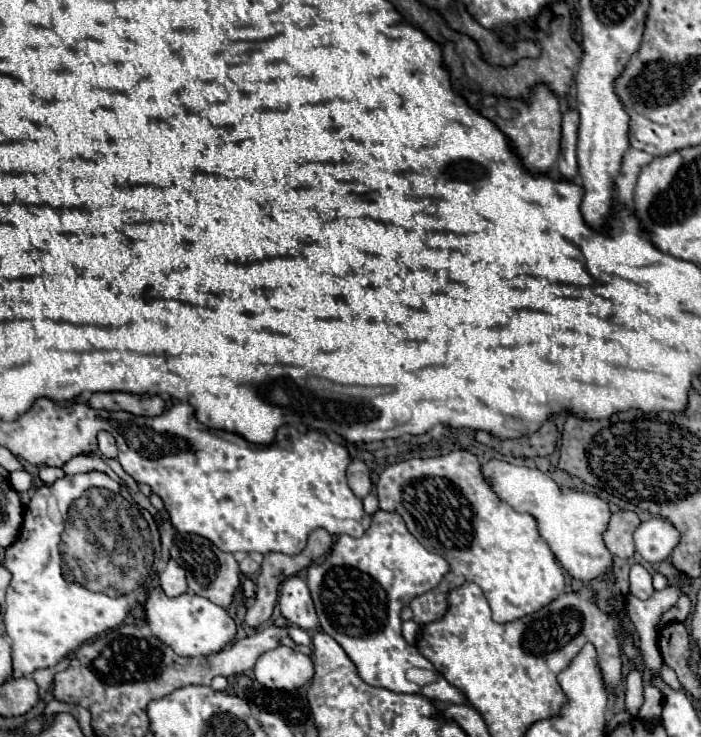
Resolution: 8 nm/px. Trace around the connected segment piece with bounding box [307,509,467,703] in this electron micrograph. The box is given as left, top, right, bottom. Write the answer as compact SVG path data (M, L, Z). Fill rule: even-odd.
M377 511L371 515L371 527L365 531L363 537L353 539L349 535L339 535L335 541L333 551L323 559L321 563L313 563L309 567L307 575L307 585L317 609L317 617L321 623L321 629L331 635L349 655L349 659L355 663L359 677L373 687L383 687L395 693L419 693L427 699L433 701L443 701L443 703L467 703L463 693L449 685L443 677L439 677L433 683L427 685L417 685L407 679L407 671L417 667L417 669L429 669L435 671L433 665L413 647L407 645L407 641L401 635L401 609L409 605L413 597L419 597L433 587L439 585L443 575L449 571L449 565L443 557L429 553L407 529L403 517L393 511Z

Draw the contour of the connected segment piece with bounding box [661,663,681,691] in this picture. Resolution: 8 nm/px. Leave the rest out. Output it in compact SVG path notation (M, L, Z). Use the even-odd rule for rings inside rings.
M663 663L663 667L661 667L661 679L669 685L669 687L673 687L673 689L681 689L681 683L679 683L679 679L677 679L677 675L675 675L675 671L671 669L671 667L667 667L665 663Z

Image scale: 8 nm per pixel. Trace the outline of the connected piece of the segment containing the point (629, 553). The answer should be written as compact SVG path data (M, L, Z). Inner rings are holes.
M615 511L609 521L609 529L605 533L607 549L621 559L631 559L635 555L633 531L639 525L639 517L633 511Z

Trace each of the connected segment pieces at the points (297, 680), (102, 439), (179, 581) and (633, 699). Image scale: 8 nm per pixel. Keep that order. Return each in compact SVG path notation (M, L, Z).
M289 647L265 651L255 663L255 679L269 689L297 689L313 677L313 663Z
M101 431L97 435L97 441L99 441L99 451L109 457L109 459L115 459L117 457L117 445L115 445L115 439L107 433L107 431Z
M169 559L165 571L159 575L161 579L161 589L169 595L169 597L177 597L183 595L187 591L187 581L185 581L185 571L177 565L175 559Z
M631 669L627 677L627 689L625 689L625 711L631 717L635 717L641 705L643 705L643 677L639 671Z

